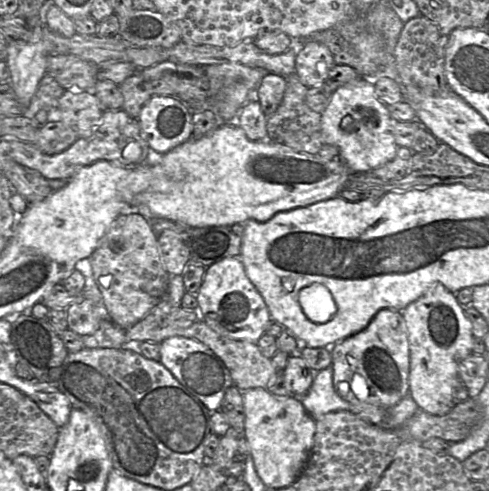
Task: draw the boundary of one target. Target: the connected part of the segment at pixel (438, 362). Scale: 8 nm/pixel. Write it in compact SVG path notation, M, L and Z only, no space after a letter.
M443 285L433 287L409 304L402 317L409 342L409 394L420 410L443 416L457 404L459 364L473 353L472 324L456 295Z

